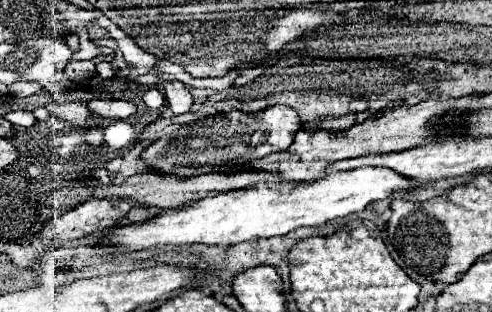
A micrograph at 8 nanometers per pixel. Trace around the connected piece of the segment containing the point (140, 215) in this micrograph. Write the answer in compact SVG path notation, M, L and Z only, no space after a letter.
M141 206L141 208L133 208L129 214L127 214L127 220L129 222L147 222L147 220L151 220L151 218L155 218L157 214L151 210L151 208L147 208L147 206Z

